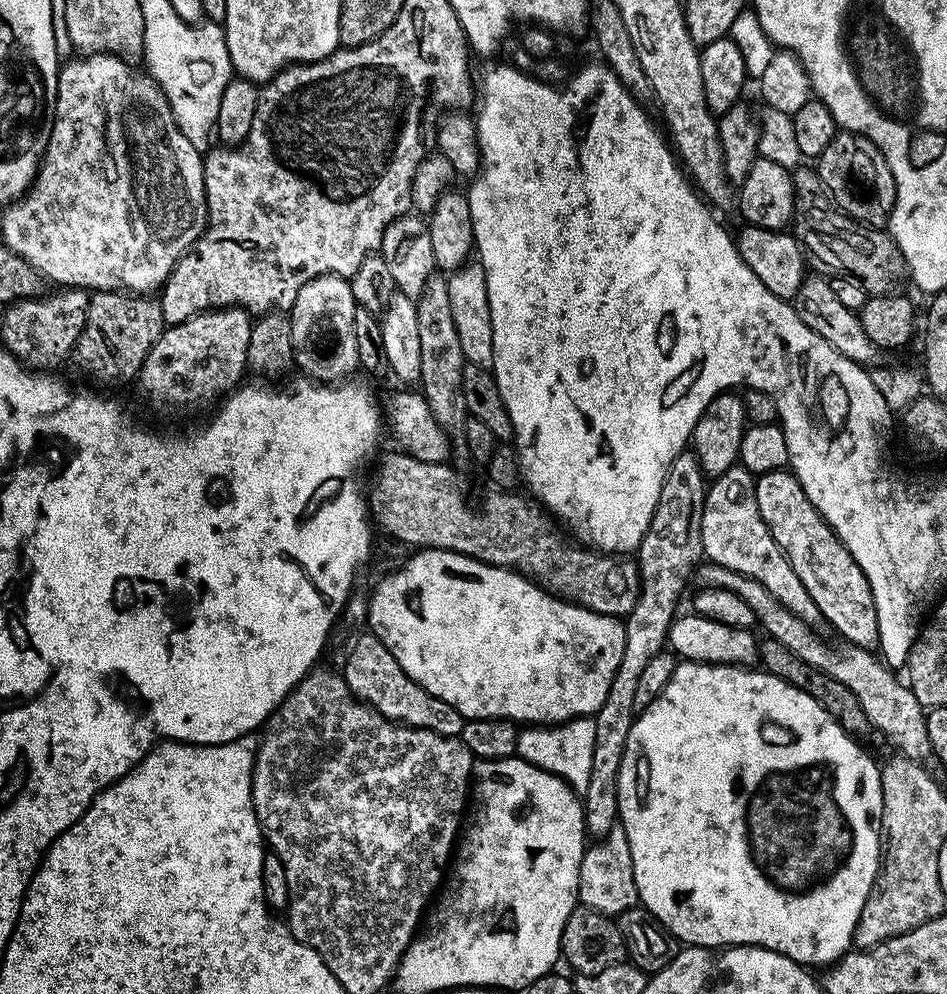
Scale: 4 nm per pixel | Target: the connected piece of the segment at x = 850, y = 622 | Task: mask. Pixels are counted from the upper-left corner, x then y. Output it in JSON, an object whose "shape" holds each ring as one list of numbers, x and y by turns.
{"shape":[[788,470,759,473,756,476,756,497,758,510,774,542,778,542,784,557,790,566,794,566,794,574,802,578,802,586,806,586,810,598,814,598,814,606,818,606,821,617,829,620,848,639,849,645,875,649,878,645,878,618,870,582,844,543,812,505,795,475]]}

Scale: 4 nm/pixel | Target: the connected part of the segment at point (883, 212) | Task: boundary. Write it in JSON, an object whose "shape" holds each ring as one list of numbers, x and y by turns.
{"shape":[[847,130,837,131,834,142,818,157,818,171,832,203,857,224,883,229,896,200,896,183,883,156,868,152,869,141]]}

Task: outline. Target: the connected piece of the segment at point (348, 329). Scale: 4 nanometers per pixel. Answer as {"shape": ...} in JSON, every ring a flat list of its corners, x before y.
{"shape":[[316,276,298,290,298,298,294,298,290,309,292,354,295,367,300,367,305,377,321,382,340,382,355,373,352,371,359,365,354,320,356,306,352,285,343,276]]}

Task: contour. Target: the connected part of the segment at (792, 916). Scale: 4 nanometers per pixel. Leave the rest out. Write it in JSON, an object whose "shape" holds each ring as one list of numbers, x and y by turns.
{"shape":[[703,662,677,663,674,674,670,674,670,682,666,682,662,694,658,694,658,698,654,698,654,702,650,702,650,706,643,709,632,721,632,729,626,738,626,750,624,751,620,777,618,778,618,806,620,807,618,820,626,830,626,838,630,842,632,861,634,862,634,882,640,895,639,903,648,908,650,914,654,914,654,918,658,918,658,922,662,922,662,926,666,926,666,930,673,932,677,941,684,946,713,950,719,950,725,946,755,946,781,952,783,956,788,956,791,960,796,960,799,964,805,966,813,966,812,964,831,966,835,964,845,952,853,947,852,935,856,929,856,923,862,914,862,906,874,886,882,863,882,821,884,815,882,814,880,764,877,761,872,761,859,747,863,748,844,731,844,727,823,706,818,702,814,702,814,698,810,698,810,694,798,690,793,684,789,684,787,680,782,679,781,676,771,676,770,673,757,670,752,666,705,664]]}

